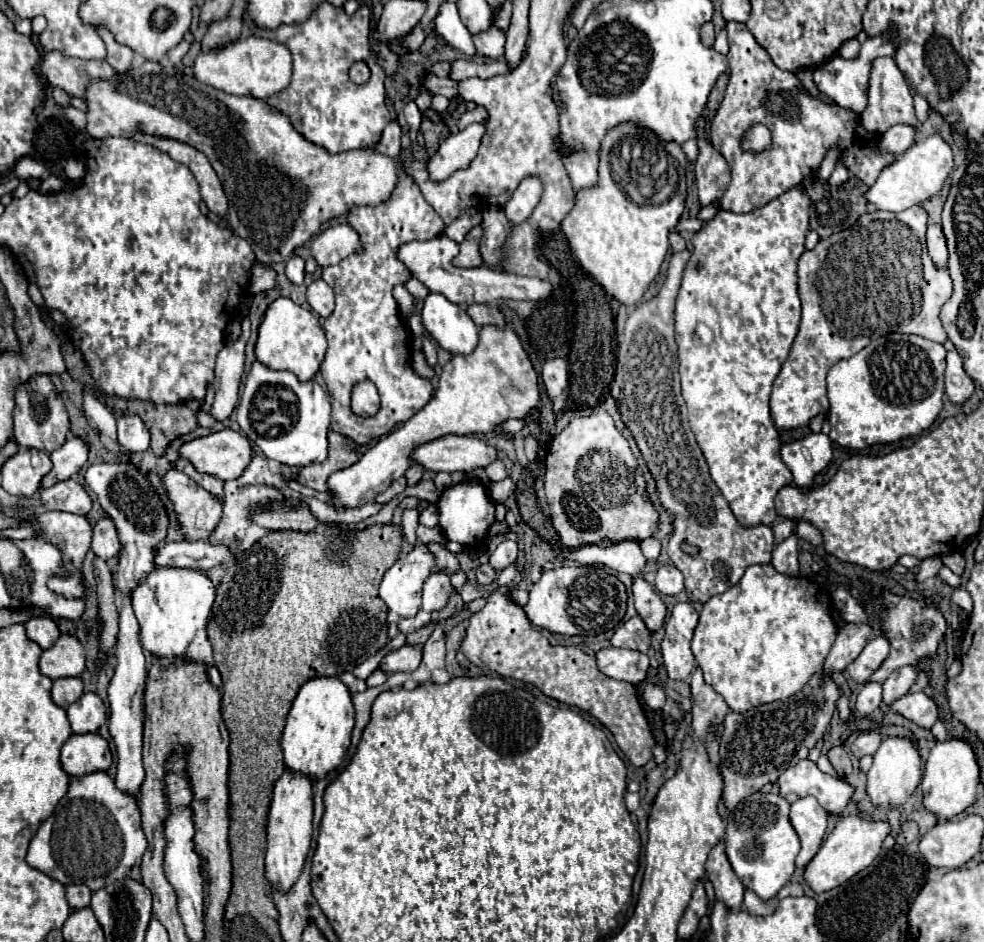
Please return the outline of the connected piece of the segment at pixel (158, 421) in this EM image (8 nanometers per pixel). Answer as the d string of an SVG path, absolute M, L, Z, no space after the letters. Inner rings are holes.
M129 399L125 407L145 421L151 433L151 449L157 455L161 455L175 437L191 433L197 427L195 411L187 405L153 405L151 401Z

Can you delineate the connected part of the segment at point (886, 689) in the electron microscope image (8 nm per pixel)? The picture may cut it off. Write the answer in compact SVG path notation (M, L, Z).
M901 667L895 673L889 675L889 679L883 683L883 701L881 705L891 705L899 697L903 697L909 687L915 683L917 671L913 667Z

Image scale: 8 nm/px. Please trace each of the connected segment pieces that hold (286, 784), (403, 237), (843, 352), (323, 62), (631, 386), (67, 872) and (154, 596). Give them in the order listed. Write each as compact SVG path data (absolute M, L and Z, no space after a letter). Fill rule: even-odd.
M285 771L275 783L269 821L267 821L267 853L265 853L265 877L279 891L289 891L301 875L303 863L311 847L311 819L313 819L313 793L311 781L293 771Z
M405 171L399 175L391 199L375 207L353 207L349 211L349 225L361 235L363 253L353 253L337 265L323 269L323 281L335 291L335 309L323 323L329 349L321 363L321 375L333 397L329 429L351 439L357 447L363 447L409 421L433 395L431 383L411 369L411 337L409 331L401 327L399 307L393 299L393 287L405 283L411 273L395 255L397 247L403 243L439 237L445 225ZM365 379L375 383L381 397L381 409L377 417L371 419L353 415L349 407L353 385Z
M921 205L909 207L901 213L867 211L859 221L841 233L821 239L815 249L805 251L797 261L797 291L801 299L801 325L793 341L791 353L773 383L771 393L771 419L777 429L791 431L809 425L817 415L829 411L825 375L841 359L859 353L871 339L887 333L915 333L925 339L943 343L947 333L939 321L943 303L951 297L953 283L947 269L937 269L927 255L925 245L927 213ZM861 241L867 243L869 253L861 255Z
M321 3L305 23L281 25L279 29L275 29L273 41L287 45L293 55L291 85L285 91L281 91L281 105L277 103L275 107L281 109L281 113L289 115L297 131L315 145L325 147L329 153L341 153L377 145L385 125L391 121L391 115L385 104L383 79L386 78L386 73L383 73L383 69L377 63L377 57L369 49L369 9L361 7L353 17L347 17L343 9L335 9L329 3ZM355 61L365 61L371 69L371 77L361 85L349 79L349 67Z
M689 251L675 253L669 261L669 271L667 279L661 287L661 291L641 303L637 309L631 311L627 323L625 323L625 337L619 345L617 351L617 371L615 379L611 383L610 394L615 397L617 407L621 411L621 417L625 425L631 429L643 459L653 473L657 481L657 491L661 505L669 511L675 513L675 531L669 541L669 557L673 565L683 573L685 577L685 591L689 601L693 603L707 603L713 595L719 595L739 583L743 577L745 569L755 565L755 563L771 563L771 551L775 547L773 543L773 531L767 525L755 525L755 527L745 527L741 525L723 495L719 493L717 485L713 483L709 475L709 467L705 463L705 457L695 441L695 435L691 433L689 421L687 421L687 407L681 397L681 387L679 387L679 359L677 359L677 343L673 339L673 309L675 309L675 297L679 291L679 283L683 277L683 269L687 265Z
M99 771L69 781L67 795L31 839L25 861L63 885L83 883L95 893L109 881L125 877L141 881L139 865L145 849L147 839L141 829L137 799L121 793L109 775Z
M175 567L153 569L153 573L149 573L149 577L145 577L145 581L141 581L141 585L131 593L133 613L139 621L141 647L161 659L185 655L195 631L207 625L213 601L215 585L203 573Z

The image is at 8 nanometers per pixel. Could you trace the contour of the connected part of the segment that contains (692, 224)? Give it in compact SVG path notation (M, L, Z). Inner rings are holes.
M688 218L685 220L680 220L679 223L671 229L672 232L682 232L685 230L688 231L698 231L703 226L703 221L697 219L697 218Z

